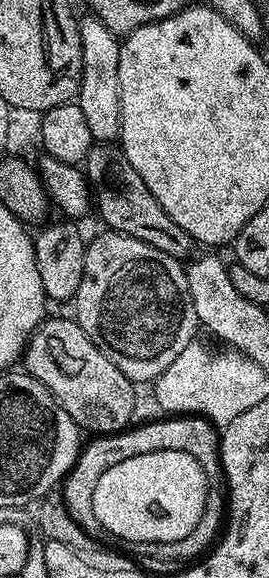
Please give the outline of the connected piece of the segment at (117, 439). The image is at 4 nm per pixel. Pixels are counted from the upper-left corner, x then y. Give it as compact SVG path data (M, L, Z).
M158 417L158 419L151 420L150 423L139 423L126 427L124 431L98 434L96 437L90 438L93 439L90 443L88 440L82 446L81 450L77 453L77 458L81 460L81 463L78 463L77 460L73 463L73 468L65 474L63 486L60 488L60 493L67 505L67 513L71 513L73 520L88 535L96 536L99 528L97 526L97 518L95 517L93 490L95 485L99 485L99 477L103 477L103 473L107 473L107 469L111 469L111 465L119 465L119 461L123 461L127 457L139 457L143 453L153 453L153 447L161 447L161 443L173 443L173 447L185 447L183 453L193 451L191 457L201 455L199 465L201 466L202 463L205 463L203 467L209 467L209 475L213 475L213 486L209 488L207 506L203 517L199 517L199 525L195 525L195 529L191 529L191 533L187 533L187 537L183 537L183 541L171 541L170 543L139 541L132 544L131 551L134 551L132 554L138 560L196 560L202 553L208 552L211 544L218 538L219 532L223 527L223 516L227 511L227 484L225 482L225 475L217 475L217 465L221 462L221 457L218 456L213 459L213 439L209 439L209 431L205 431L205 421L203 423L169 423L165 417Z

